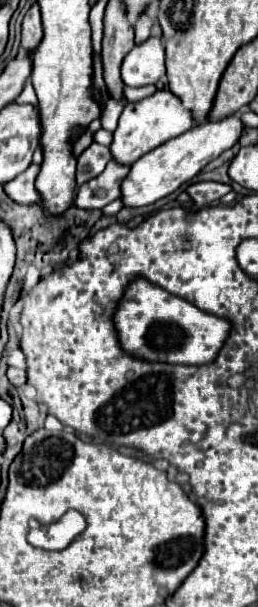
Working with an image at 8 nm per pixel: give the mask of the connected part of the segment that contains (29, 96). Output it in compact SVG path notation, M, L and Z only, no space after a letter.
M25 82L23 92L17 96L17 102L21 102L21 104L37 104L37 94L35 94L31 82Z

